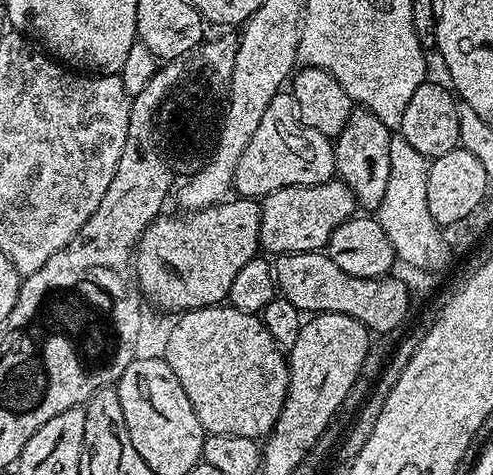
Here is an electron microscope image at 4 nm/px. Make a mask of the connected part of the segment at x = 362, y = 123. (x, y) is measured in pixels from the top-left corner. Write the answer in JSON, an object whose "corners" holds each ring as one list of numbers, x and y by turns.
{"corners":[[364,108,354,109,353,114,349,117,347,124,343,128,343,132,335,139,333,155,337,161,337,174,340,181,349,185,354,196,357,197,358,207,364,208,366,206,369,209,366,211,376,211,387,192,387,180,391,180,392,139,393,134,387,128,387,124,383,124,383,120,379,120,379,116,375,116,370,110]]}

